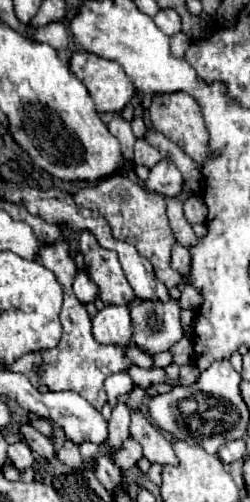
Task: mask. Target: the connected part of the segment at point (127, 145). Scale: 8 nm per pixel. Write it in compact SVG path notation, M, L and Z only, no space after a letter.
M118 115L118 117L114 117L114 119L108 123L108 129L110 129L112 135L118 137L118 141L120 141L120 145L122 145L122 155L124 155L124 159L130 161L130 159L132 159L134 141L136 141L136 137L134 137L134 133L132 133L130 121L126 121L124 117Z

